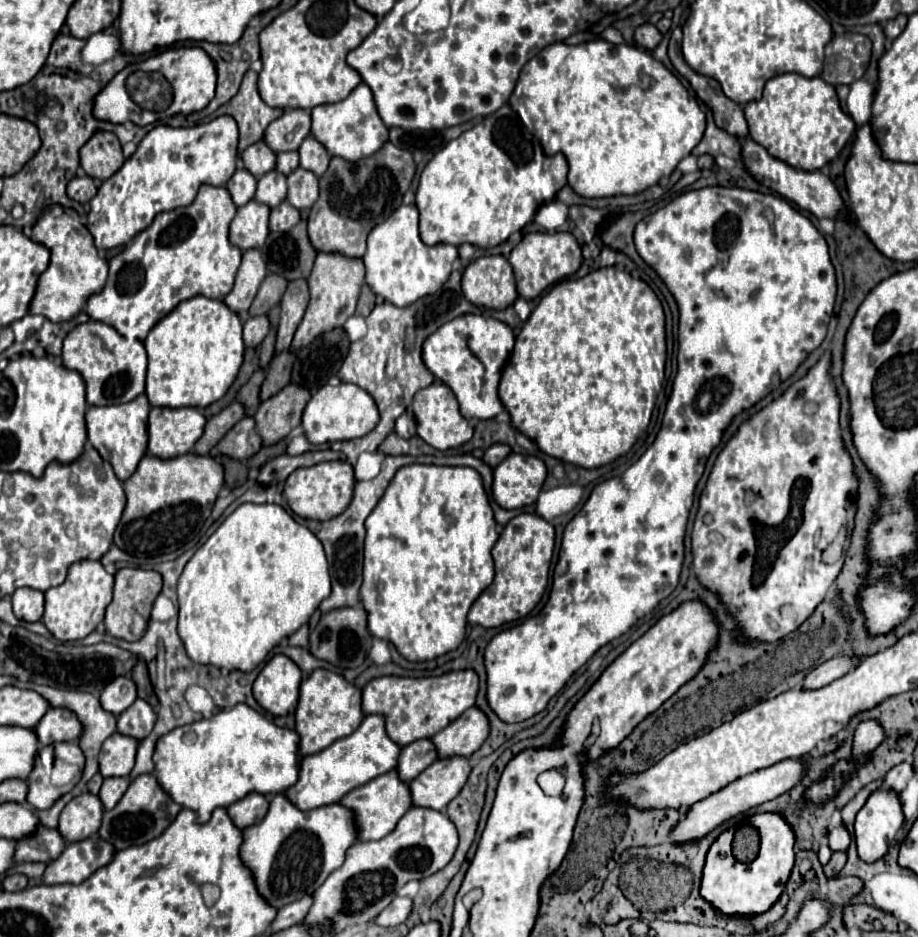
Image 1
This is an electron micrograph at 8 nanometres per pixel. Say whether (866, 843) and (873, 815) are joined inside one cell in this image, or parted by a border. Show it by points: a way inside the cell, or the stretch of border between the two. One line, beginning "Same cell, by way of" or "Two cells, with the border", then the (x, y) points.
Same cell, by way of (872, 829)

